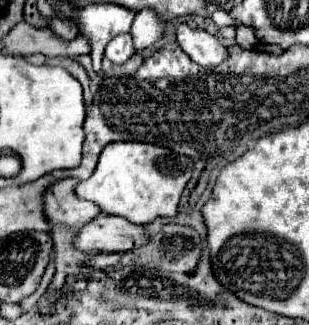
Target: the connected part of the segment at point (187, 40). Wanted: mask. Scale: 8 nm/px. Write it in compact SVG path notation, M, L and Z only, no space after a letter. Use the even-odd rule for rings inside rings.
M182 23L176 31L176 37L184 53L202 67L218 65L228 57L228 47L216 35L210 35L200 27L190 29L186 23Z

